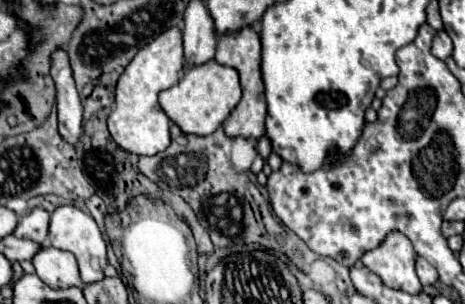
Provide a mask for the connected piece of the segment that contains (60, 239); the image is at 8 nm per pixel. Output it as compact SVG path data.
M66 204L66 206L58 206L52 214L50 214L50 230L48 230L48 238L50 244L54 248L60 250L68 250L76 256L78 260L78 268L80 268L80 278L82 284L92 284L104 278L104 268L108 264L106 258L106 242L102 238L102 232L98 228L98 224L94 222L94 218L86 212L82 212L80 208Z

